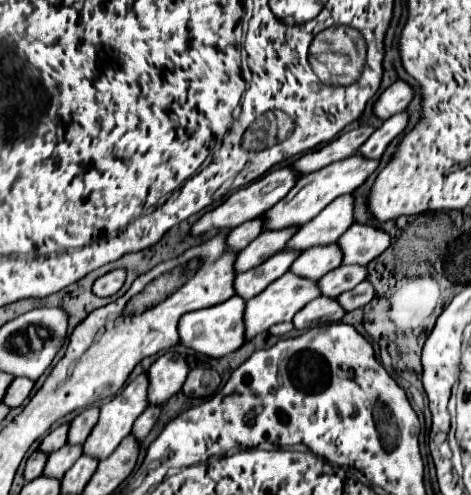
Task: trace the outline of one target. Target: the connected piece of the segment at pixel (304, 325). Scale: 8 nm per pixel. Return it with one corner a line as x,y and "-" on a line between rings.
319,296
295,314
293,324
297,330
309,330
323,322
335,322
335,320
339,322
343,318
343,314
345,314
345,310
333,298

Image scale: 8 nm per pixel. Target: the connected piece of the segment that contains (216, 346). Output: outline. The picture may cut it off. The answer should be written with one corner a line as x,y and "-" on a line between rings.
231,296
223,304
217,304
215,308
203,308
195,312
187,312
179,320
179,342
185,348
191,348
199,354
211,356
211,358
221,358
227,356
229,352
237,350
243,346
245,330
243,330
243,308
245,300
239,296

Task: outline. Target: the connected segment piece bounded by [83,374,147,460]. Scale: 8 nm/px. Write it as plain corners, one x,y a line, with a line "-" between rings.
147,374
137,376
135,380
131,380
123,392
119,396
113,396
111,400
101,404
101,412
99,412
99,420
95,424
95,428
91,430
91,436
85,440
83,444
83,454
85,456
95,456
95,460
105,460
119,444
125,436
129,436
131,426
135,422
135,418
147,408

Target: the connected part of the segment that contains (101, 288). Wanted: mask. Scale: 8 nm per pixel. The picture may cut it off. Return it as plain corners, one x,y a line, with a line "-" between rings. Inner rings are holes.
111,270
105,276
97,278
91,290
95,292
95,296
113,296
119,292
123,282
125,282
125,270

